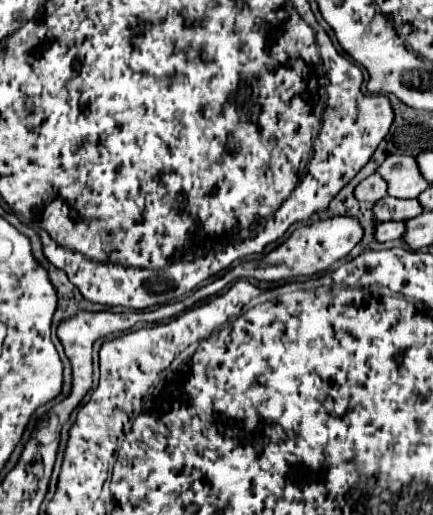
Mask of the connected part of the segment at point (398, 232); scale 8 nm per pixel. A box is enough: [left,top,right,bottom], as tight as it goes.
[375,221,405,243]

